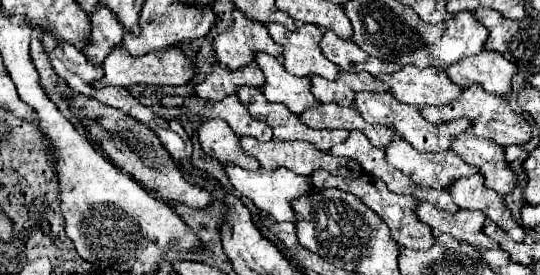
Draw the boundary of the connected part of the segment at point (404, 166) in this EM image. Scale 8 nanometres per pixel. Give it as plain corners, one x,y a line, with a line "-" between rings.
395,139
385,149
389,165
405,173
413,183
423,187
447,189
455,179
477,173
477,167
465,163
457,153
419,153
405,139

